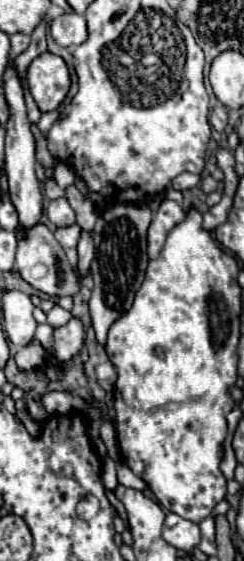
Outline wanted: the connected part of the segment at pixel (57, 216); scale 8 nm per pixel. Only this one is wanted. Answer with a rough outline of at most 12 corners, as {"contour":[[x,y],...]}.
{"contour":[[52,200],[46,208],[58,228],[76,222],[68,200]]}

